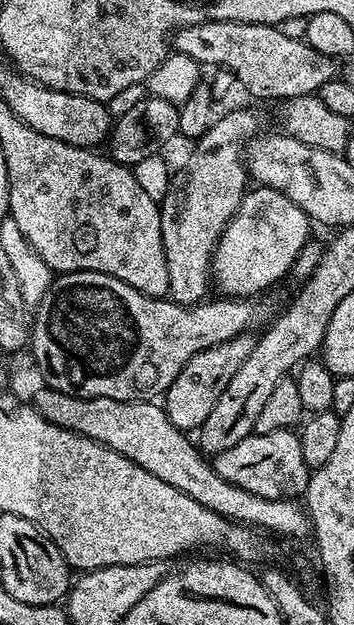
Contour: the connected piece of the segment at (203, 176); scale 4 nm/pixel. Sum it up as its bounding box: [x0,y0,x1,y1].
[160,107,260,305]

